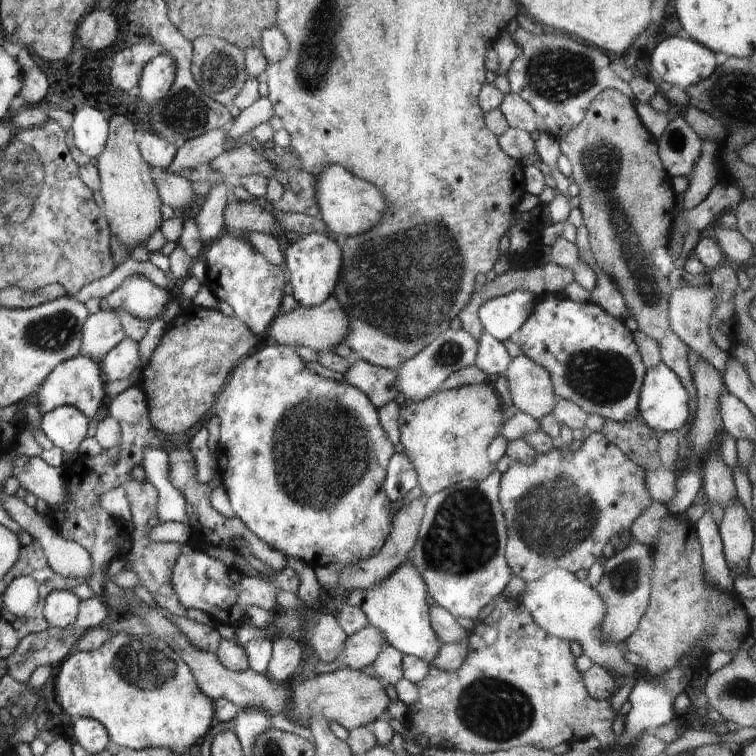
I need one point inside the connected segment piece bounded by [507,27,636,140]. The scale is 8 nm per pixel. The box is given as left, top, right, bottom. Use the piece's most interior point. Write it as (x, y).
(559, 76)

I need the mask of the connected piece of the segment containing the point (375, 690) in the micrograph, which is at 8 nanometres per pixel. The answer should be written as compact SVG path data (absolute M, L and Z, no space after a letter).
M344 666L331 673L322 673L313 679L295 681L291 685L288 717L304 727L307 727L310 715L322 712L329 724L338 723L351 731L369 726L376 719L385 717L391 703L385 686L377 677L370 677L362 670Z

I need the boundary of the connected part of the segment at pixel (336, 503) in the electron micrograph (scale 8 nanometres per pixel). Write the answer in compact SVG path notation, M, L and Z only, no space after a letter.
M270 341L267 346L247 356L235 367L224 388L219 392L212 411L219 420L219 443L215 450L216 472L227 490L228 498L236 518L240 519L246 528L256 533L256 536L279 550L282 554L295 556L311 565L313 568L343 562L348 564L375 555L384 544L391 529L393 519L390 510L390 499L384 491L384 478L388 461L396 452L384 429L380 426L377 408L368 397L355 386L344 381L328 380L313 373L298 356L295 347L280 345Z

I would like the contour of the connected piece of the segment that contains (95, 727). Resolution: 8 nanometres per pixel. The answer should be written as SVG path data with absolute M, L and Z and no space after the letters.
M75 718L72 730L74 730L74 739L88 754L95 755L102 752L111 743L111 738L104 725L93 718Z

